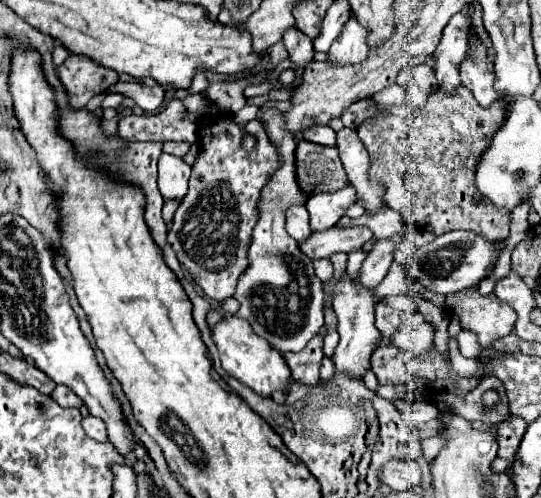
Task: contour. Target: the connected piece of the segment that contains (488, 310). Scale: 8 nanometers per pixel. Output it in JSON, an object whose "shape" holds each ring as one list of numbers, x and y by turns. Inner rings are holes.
{"shape":[[468,287,460,293,452,293,452,295,446,295,446,305,444,305,446,313,450,319,458,317,460,319,460,325,462,329,466,331,472,331,478,335,478,343,480,347,490,347,494,341,498,341,500,337,504,335,510,335,514,331,514,321,516,321,516,313,512,311,510,305,506,305,504,301,496,299,494,293,490,295,482,295,476,287]]}

